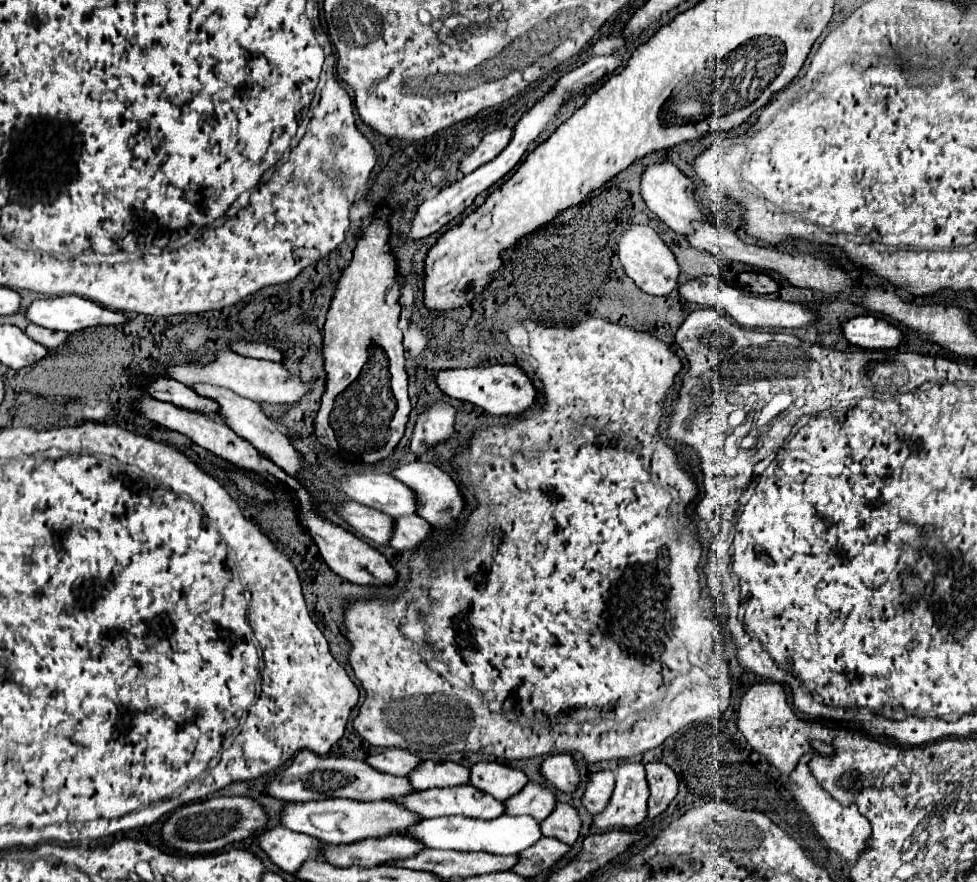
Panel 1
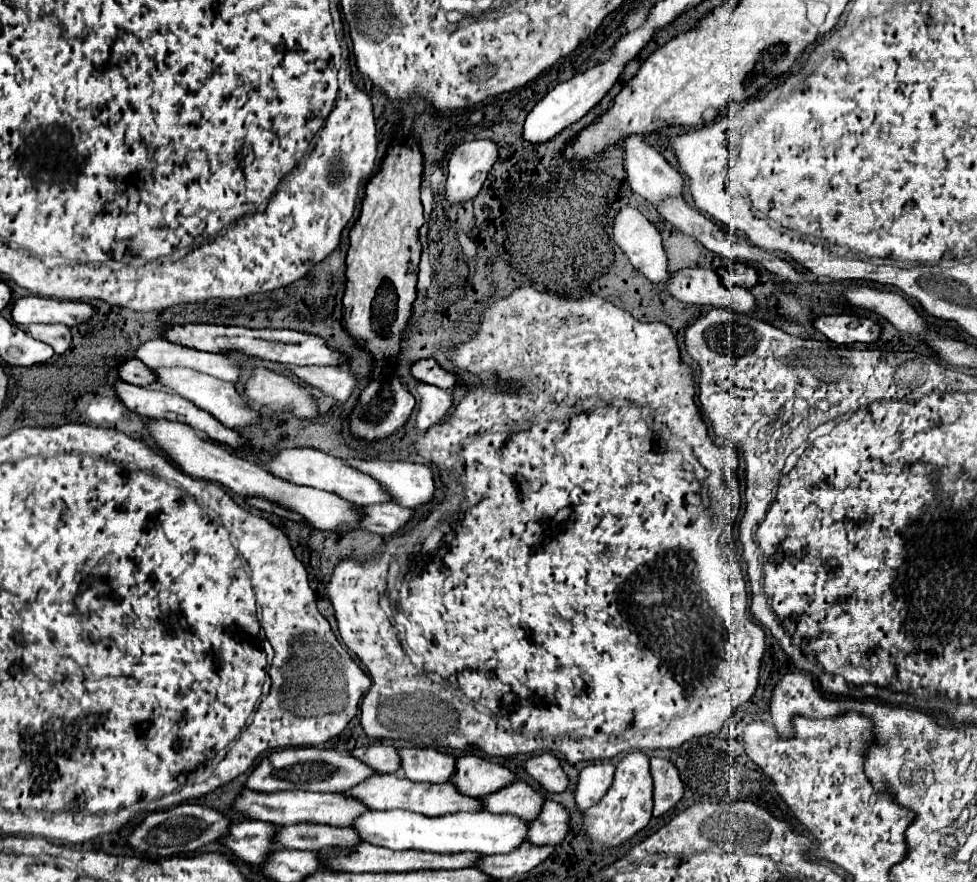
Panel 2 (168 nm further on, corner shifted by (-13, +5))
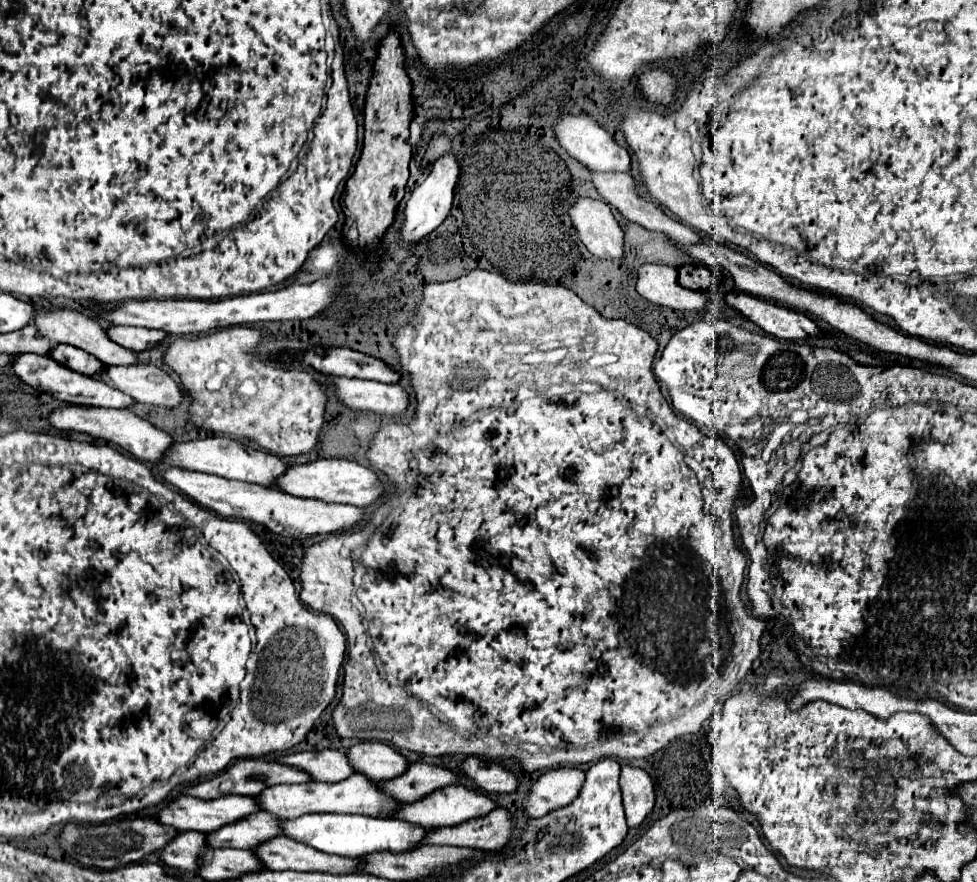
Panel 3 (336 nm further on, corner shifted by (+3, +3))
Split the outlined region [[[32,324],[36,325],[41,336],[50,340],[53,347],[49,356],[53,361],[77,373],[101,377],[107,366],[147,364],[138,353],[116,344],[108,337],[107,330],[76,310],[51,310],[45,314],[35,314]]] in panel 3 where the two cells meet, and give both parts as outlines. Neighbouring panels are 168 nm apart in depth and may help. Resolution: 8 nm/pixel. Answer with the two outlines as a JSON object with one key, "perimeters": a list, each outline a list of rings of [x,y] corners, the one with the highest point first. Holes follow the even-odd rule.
{"perimeters":[[[[51,310],[51,312],[45,314],[35,314],[32,324],[36,325],[41,336],[48,337],[52,346],[57,344],[73,345],[96,357],[106,366],[147,364],[144,359],[140,359],[138,353],[116,344],[108,337],[107,330],[95,323],[91,318],[88,318],[87,315],[83,315],[83,313],[76,310]]],[[[54,345],[49,352],[49,356],[60,365],[91,377],[101,377],[105,373],[105,369],[107,369],[105,363],[101,363],[96,357],[73,345]]]]}

